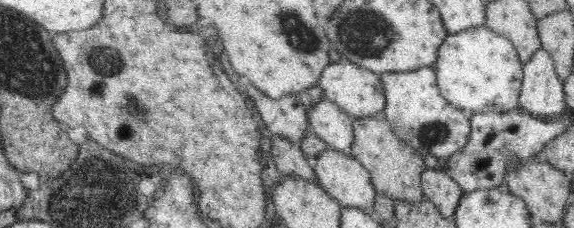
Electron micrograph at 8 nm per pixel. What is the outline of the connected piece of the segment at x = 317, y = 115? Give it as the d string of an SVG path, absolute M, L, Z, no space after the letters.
M322 99L313 108L305 109L312 133L336 151L351 155L354 131L353 117L330 100Z

